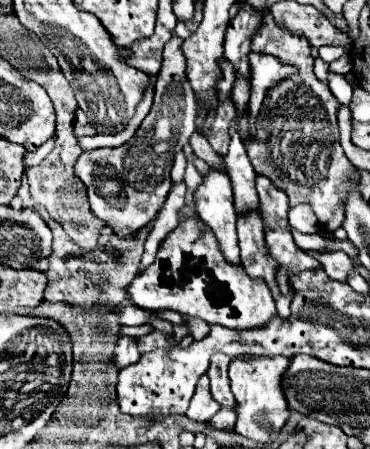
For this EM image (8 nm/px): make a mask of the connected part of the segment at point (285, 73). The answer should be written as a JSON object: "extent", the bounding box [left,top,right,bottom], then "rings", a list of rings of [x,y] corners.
{"extent":[248,53,296,133],"rings":[[[250,53],[250,75],[252,75],[252,89],[250,89],[250,101],[248,101],[248,123],[250,133],[256,133],[256,119],[260,115],[260,109],[264,105],[264,99],[272,87],[276,87],[280,81],[288,79],[296,73],[296,67],[280,63],[280,59],[264,53]]]}

